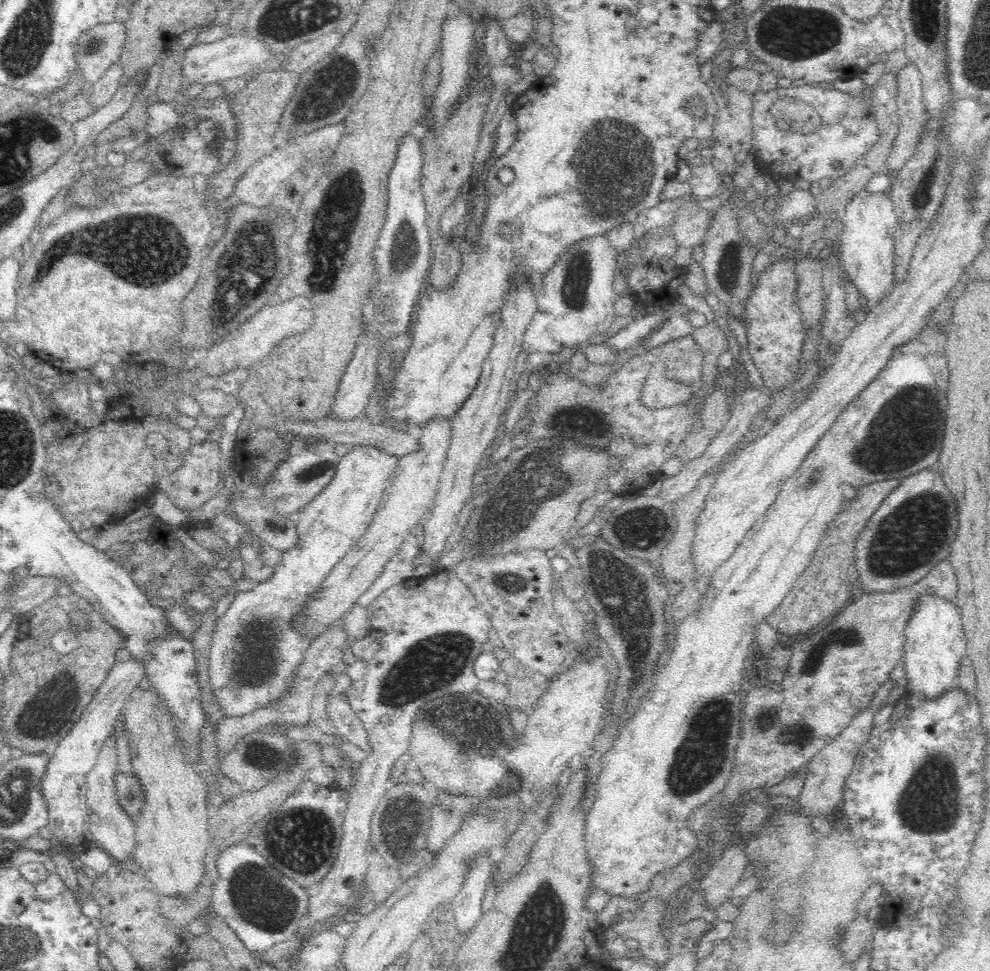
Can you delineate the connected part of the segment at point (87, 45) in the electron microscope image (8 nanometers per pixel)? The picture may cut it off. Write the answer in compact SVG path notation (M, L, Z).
M124 19L97 24L80 36L76 46L76 64L82 70L84 80L97 83L108 67L119 62L126 40Z

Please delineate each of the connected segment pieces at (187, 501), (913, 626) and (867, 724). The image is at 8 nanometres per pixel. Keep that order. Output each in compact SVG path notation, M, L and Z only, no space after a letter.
M211 431L207 440L201 441L202 444L192 442L190 452L186 454L183 464L176 471L166 474L158 479L160 490L166 492L166 496L183 511L189 513L199 509L208 499L211 499L219 490L221 474L221 450L217 435Z
M920 596L905 628L902 692L912 691L928 699L957 685L957 674L968 646L960 610L940 596Z
M869 706L852 717L850 724L842 729L808 765L809 770L804 774L805 783L798 802L804 812L833 812L839 810L843 802L843 790L846 778L852 772L859 748L869 740L871 730L876 721L874 708Z

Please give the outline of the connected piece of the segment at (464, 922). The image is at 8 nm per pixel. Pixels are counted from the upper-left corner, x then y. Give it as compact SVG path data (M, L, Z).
M488 854L480 856L476 864L468 870L462 892L452 900L456 928L460 934L470 932L482 916L482 900L490 878L490 870L492 870L490 856Z

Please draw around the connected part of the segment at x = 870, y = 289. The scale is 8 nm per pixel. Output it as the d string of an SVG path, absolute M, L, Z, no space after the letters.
M862 190L848 201L842 211L838 250L840 264L844 275L851 279L860 294L873 304L880 303L896 288L896 284L893 284L894 235L899 225L894 203L886 190L875 193Z

